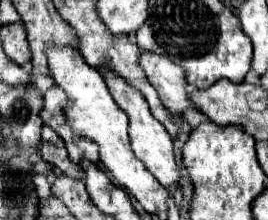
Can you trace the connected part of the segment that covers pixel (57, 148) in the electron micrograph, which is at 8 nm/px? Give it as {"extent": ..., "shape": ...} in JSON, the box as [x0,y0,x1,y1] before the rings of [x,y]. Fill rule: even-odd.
{"extent":[40,125,84,179],"shape":[[[46,125],[42,127],[40,155],[42,155],[44,161],[48,161],[48,163],[54,165],[56,169],[60,169],[60,173],[66,175],[66,177],[70,177],[70,179],[82,179],[82,177],[84,177],[82,167],[74,165],[74,163],[68,159],[64,141],[62,141],[50,127],[46,127]]]}

